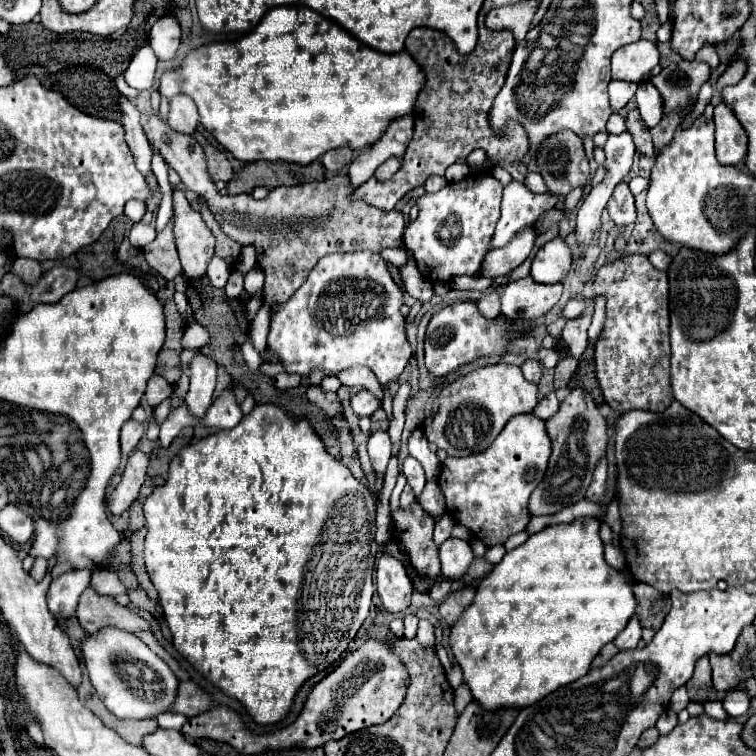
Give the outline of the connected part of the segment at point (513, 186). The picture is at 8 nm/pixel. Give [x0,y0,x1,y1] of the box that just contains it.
[491,182,557,248]

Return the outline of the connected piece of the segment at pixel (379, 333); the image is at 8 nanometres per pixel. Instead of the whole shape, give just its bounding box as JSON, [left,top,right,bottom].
[267,252,411,386]

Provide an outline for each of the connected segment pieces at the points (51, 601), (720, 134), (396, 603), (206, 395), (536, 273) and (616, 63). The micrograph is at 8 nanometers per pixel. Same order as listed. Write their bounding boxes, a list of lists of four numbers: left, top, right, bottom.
[[47,570,91,618],[715,104,747,166],[377,554,413,614],[185,354,217,416],[531,238,571,284],[611,40,659,84]]

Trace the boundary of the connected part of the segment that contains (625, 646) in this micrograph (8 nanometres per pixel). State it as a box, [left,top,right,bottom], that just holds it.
[613,616,641,650]

